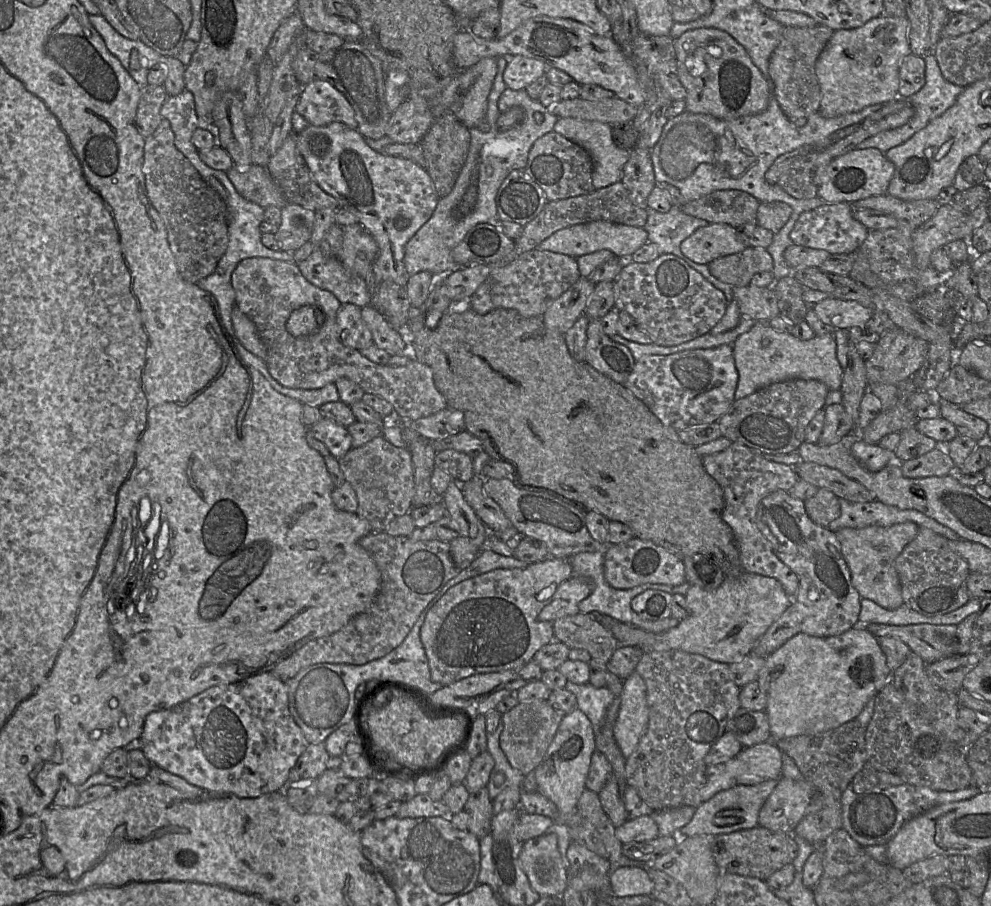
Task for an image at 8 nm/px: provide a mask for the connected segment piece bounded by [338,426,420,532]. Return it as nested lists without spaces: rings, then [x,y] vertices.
[[[410,426],[403,427],[406,448],[392,445],[381,435],[361,447],[351,448],[344,457],[338,459],[346,481],[356,492],[357,514],[371,524],[373,532],[384,532],[392,520],[408,514],[413,508],[414,469],[408,444],[419,436]]]

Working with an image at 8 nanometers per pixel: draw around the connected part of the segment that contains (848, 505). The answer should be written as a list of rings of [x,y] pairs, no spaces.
[[[839,498],[840,516],[827,529],[836,533],[842,528],[889,527],[914,522],[918,527],[929,528],[948,540],[961,540],[956,532],[917,510],[902,510],[874,500],[869,503],[850,502]]]

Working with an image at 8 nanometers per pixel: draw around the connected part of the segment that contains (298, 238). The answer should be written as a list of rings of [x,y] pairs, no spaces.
[[[297,204],[281,208],[281,222],[274,234],[279,250],[295,252],[310,241],[315,212]]]

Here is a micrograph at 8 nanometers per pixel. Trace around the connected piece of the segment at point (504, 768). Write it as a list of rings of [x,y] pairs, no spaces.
[[[500,721],[499,725],[497,726],[496,730],[493,733],[491,734],[487,733],[487,750],[494,759],[494,767],[491,772],[490,779],[486,788],[488,789],[489,797],[492,800],[503,790],[503,788],[507,787],[519,788],[521,795],[521,784],[524,778],[524,775],[520,771],[518,771],[518,769],[515,769],[510,765],[504,752],[500,748],[499,737],[502,730],[503,730],[503,723],[502,721]]]

